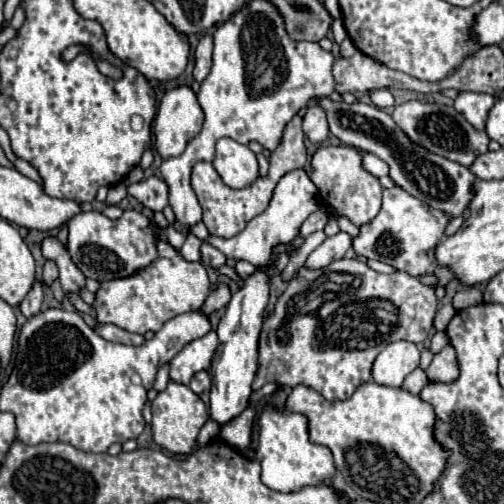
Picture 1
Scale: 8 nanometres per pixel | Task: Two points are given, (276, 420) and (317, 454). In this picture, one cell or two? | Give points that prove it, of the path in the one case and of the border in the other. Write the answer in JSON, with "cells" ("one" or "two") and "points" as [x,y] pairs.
{"cells":"one","points":[[281,425],[313,461]]}

